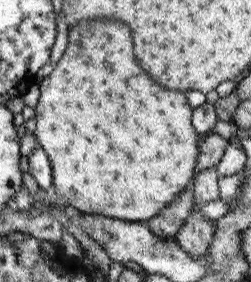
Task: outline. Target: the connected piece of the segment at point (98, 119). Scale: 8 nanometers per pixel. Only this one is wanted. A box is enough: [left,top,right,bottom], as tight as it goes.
[32,20,202,222]

